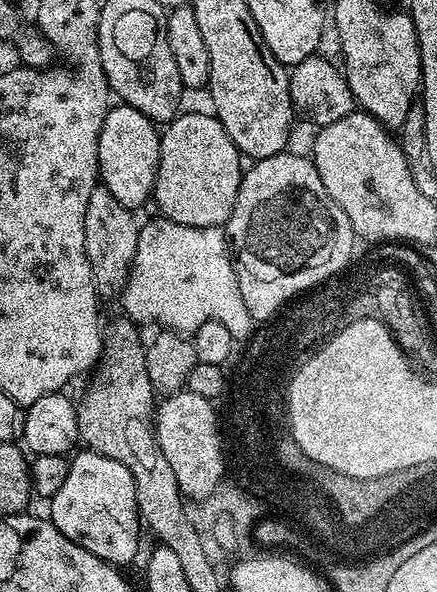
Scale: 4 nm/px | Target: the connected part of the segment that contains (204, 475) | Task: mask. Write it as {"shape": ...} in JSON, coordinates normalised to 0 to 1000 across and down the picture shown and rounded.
{"shape":[[[428,657],[378,669],[359,682],[352,730],[366,752],[366,765],[375,765],[384,785],[394,785],[394,799],[403,799],[407,824],[428,845],[471,843],[510,821],[513,813],[501,804],[506,777],[499,743],[490,731],[490,716],[497,711],[501,703],[481,698],[481,689],[465,679],[465,671]]]}

